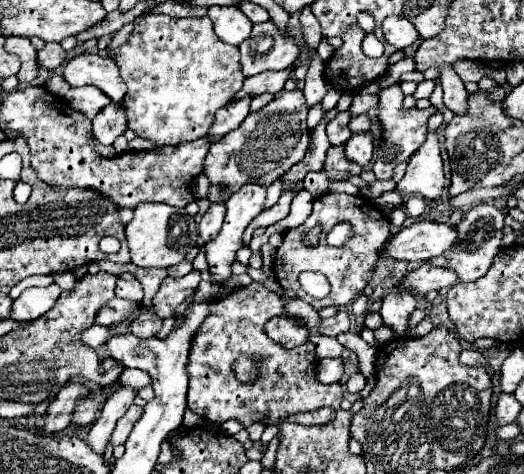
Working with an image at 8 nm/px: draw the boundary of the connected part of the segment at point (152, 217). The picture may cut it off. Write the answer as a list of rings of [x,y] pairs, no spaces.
[[[142,202],[134,208],[134,218],[126,226],[126,240],[130,246],[132,264],[142,268],[170,268],[180,264],[188,250],[198,244],[198,224],[194,216],[188,216],[186,208]]]

